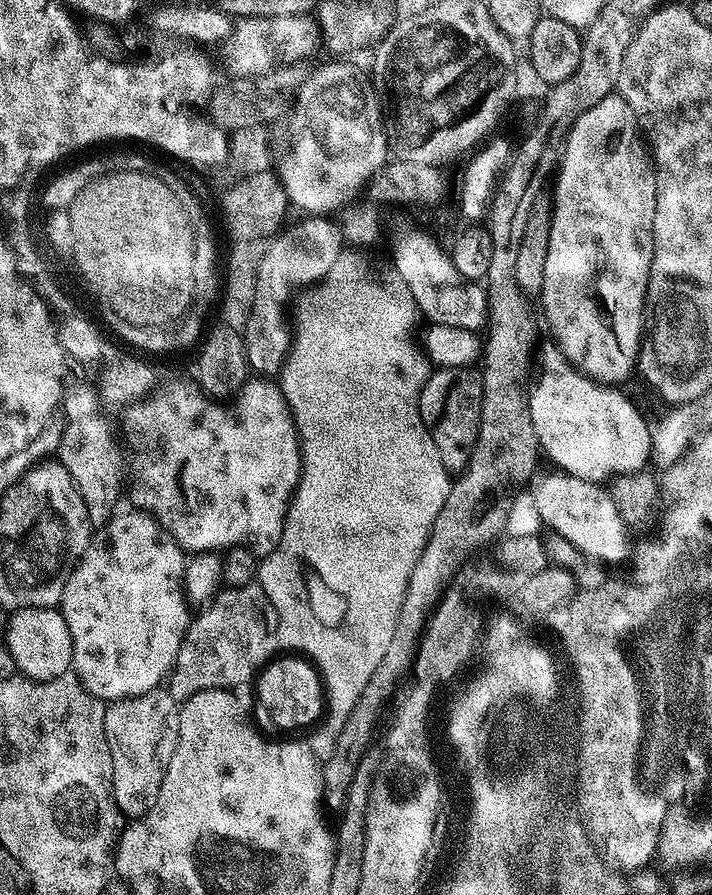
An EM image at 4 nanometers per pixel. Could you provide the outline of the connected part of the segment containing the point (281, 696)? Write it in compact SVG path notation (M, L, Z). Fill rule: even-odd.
M284 654L281 660L273 659L260 669L254 680L259 707L270 714L277 729L292 734L295 728L311 729L321 719L326 708L326 693L316 665L296 654Z

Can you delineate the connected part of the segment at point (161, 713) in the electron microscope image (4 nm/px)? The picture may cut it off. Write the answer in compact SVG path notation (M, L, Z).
M158 687L152 692L137 692L125 700L113 700L104 709L106 742L110 746L114 774L114 802L128 818L145 816L162 790L162 778L174 746L178 742L180 704L168 690Z

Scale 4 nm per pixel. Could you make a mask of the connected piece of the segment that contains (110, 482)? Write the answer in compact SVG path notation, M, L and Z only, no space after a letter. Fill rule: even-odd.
M74 384L63 389L61 409L65 425L56 451L56 460L70 474L82 494L87 516L97 529L103 528L115 513L114 506L124 488L124 477L122 478L121 449L112 434L113 423L111 426L102 414L102 400L99 393L92 386L91 388L86 384Z

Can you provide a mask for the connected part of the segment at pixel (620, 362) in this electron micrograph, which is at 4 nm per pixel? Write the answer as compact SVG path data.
M613 94L602 98L602 102L598 102L598 106L590 106L590 110L586 110L586 114L582 114L582 118L578 118L578 122L574 122L574 126L568 131L568 139L564 141L558 171L554 176L554 184L556 180L556 200L551 201L552 221L550 222L550 250L546 254L546 278L544 279L544 288L540 291L538 297L539 303L544 303L544 312L542 308L542 316L548 319L548 328L552 331L551 339L560 348L561 354L573 365L573 367L582 375L593 381L597 381L602 385L616 386L619 380L627 378L631 372L635 373L638 368L638 357L640 355L640 342L644 334L644 306L648 298L648 279L650 278L650 262L654 254L654 202L656 201L656 165L650 155L649 149L646 147L645 137L640 131L640 124L636 121L634 110L630 110L630 106L620 97L619 94Z

